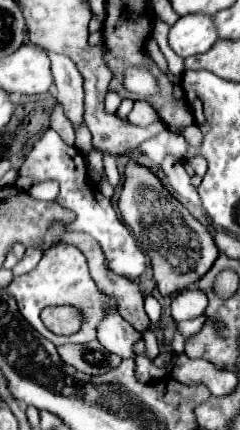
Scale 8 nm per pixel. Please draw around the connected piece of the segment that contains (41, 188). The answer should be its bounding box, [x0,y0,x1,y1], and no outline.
[29,180,59,200]

